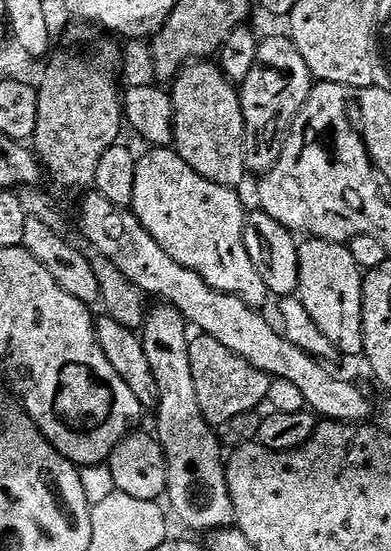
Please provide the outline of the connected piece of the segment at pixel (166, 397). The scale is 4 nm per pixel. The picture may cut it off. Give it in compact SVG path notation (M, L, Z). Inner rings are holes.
M160 300L154 305L157 306L147 307L139 336L154 384L158 384L154 437L164 449L167 505L170 510L172 505L181 524L192 530L207 532L217 530L219 526L231 526L232 505L230 492L226 488L222 447L213 423L202 416L202 408L198 408L198 395L194 392L194 375L190 372L188 351L189 327L180 313L167 302Z

